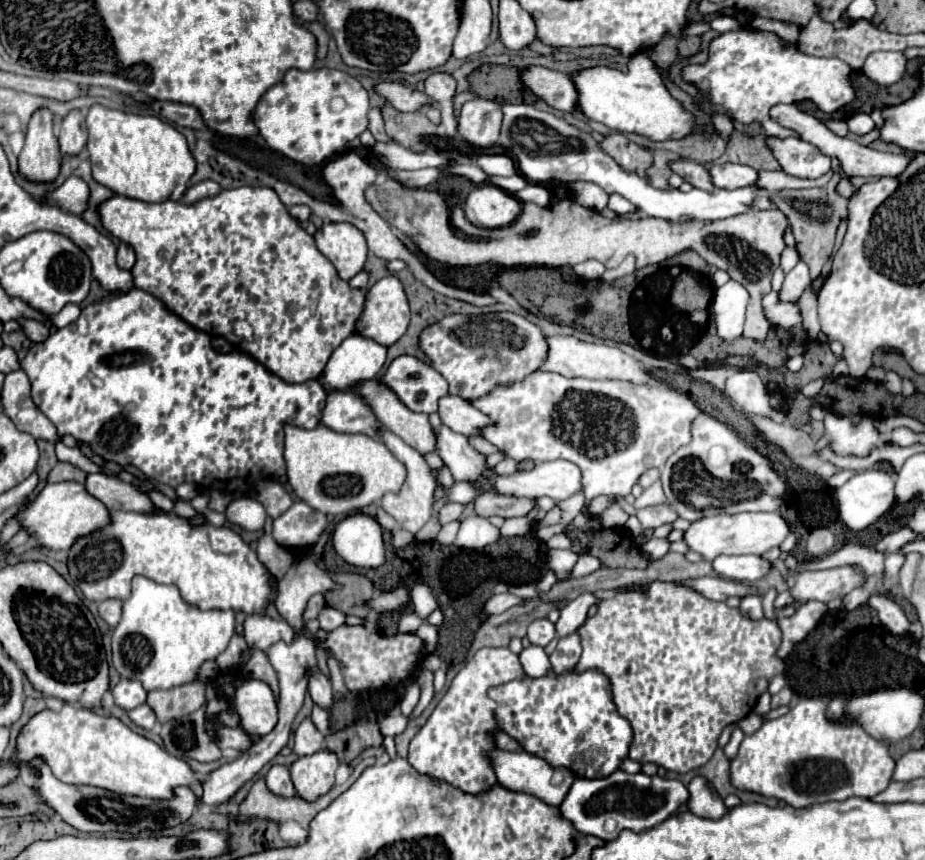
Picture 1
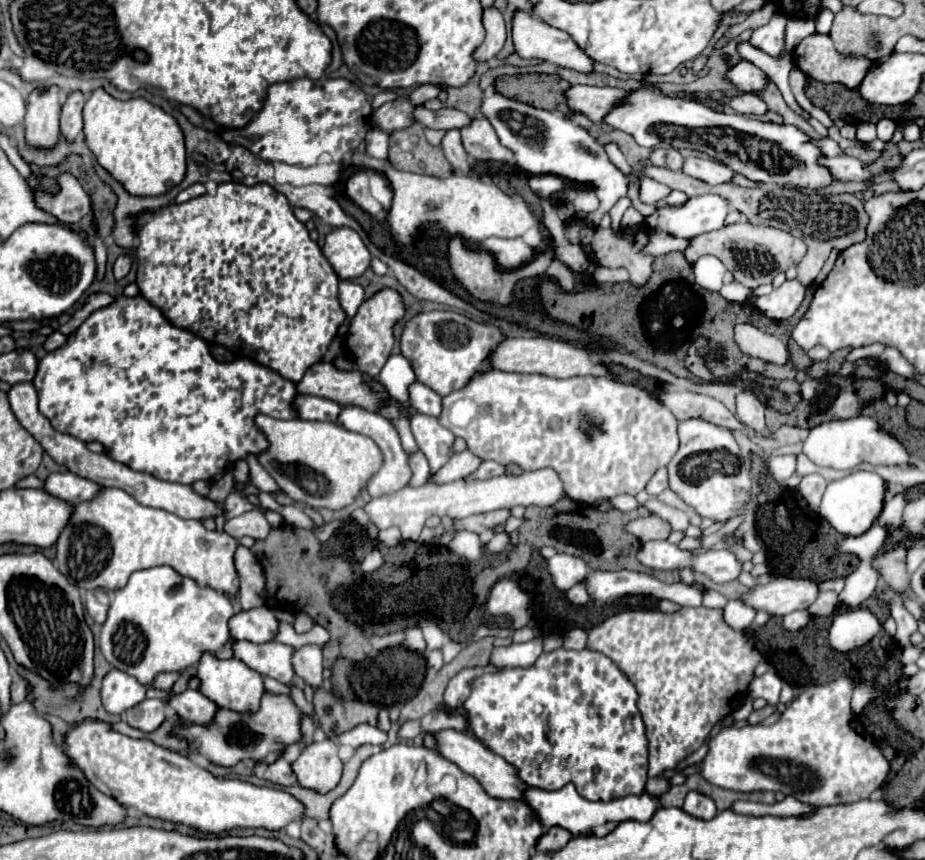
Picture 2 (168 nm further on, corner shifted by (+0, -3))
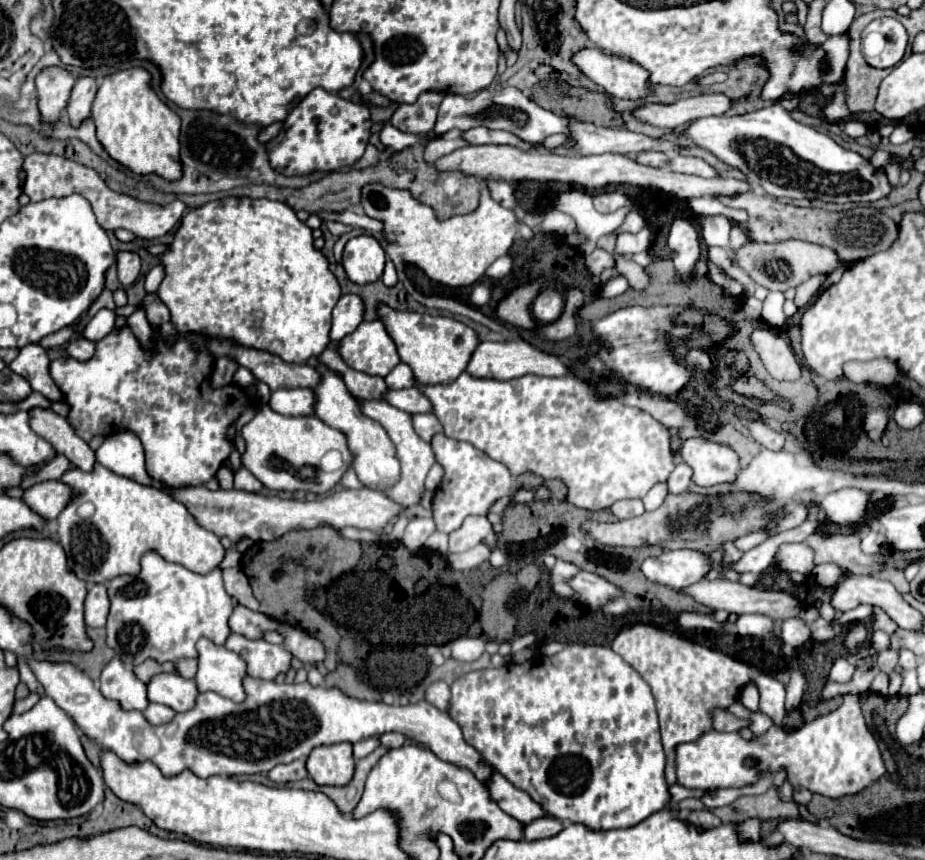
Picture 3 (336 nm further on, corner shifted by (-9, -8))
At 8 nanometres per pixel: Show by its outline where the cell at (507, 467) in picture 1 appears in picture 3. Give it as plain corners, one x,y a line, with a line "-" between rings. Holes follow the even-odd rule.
436,435
432,439
432,449
436,453
436,461
444,467
444,479
434,495
434,521
438,531
450,533
458,529
468,515
486,515
490,505
508,495
512,489
512,475
508,473
508,467
490,459
470,443

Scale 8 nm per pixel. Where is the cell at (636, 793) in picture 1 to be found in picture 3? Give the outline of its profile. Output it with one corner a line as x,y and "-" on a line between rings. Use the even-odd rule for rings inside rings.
494,773
490,779
490,795
494,801
498,801
498,805
512,817
516,817
522,823
528,821
536,821
536,817
550,817
544,807
536,801
532,801
532,797
528,797
528,793
524,793
522,789
514,787
510,781
506,781
500,773

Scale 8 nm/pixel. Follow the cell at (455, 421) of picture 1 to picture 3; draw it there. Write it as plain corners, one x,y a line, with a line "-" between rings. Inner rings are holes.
408,387
408,389
400,389
400,391
388,389
386,401
410,415
432,413
432,405
428,405
428,397
424,397
424,393
420,393
420,389
416,389
416,387

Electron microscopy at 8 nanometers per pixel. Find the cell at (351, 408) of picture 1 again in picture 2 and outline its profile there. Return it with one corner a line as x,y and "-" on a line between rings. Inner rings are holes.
297,394
293,400
293,410
303,420
329,420
335,422
335,416
339,414
339,404
321,396
309,396
309,394

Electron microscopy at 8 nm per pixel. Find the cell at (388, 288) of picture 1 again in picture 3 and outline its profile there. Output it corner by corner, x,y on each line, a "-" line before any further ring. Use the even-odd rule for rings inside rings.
380,319
362,321
354,333
340,341
338,353
348,367
380,377
386,377
400,363
396,345

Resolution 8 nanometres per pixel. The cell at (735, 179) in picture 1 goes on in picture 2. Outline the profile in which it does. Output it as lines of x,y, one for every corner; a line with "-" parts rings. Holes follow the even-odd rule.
697,156
685,158
681,172
689,174
693,178
699,178
707,184
723,184
735,174
723,162
717,162
717,160
711,160
711,158
697,158

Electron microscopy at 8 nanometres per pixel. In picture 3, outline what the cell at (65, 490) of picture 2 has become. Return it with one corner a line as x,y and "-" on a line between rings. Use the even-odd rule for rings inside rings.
44,481
32,485
24,493
24,501
30,505
32,511
52,521
64,511
64,505
72,501
72,489
68,489
68,485
64,485
62,481

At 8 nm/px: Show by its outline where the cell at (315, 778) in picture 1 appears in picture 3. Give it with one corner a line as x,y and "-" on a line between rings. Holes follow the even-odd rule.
350,743
316,747
306,761
308,775
316,785
344,787
354,775
354,757

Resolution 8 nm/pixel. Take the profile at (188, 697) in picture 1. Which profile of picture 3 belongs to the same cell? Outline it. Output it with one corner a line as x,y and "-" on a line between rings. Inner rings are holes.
182,659
176,663
176,669
184,679
194,679
196,669
198,669
198,661
196,659

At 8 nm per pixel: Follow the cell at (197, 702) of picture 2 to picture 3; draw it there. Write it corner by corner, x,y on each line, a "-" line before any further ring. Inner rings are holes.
162,673
148,683
148,699
172,707
176,713
184,713
196,705
198,689
194,681
182,679
178,673

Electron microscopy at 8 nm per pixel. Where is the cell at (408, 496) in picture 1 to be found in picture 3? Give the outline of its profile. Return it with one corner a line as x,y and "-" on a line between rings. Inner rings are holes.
328,371
322,375
320,385
314,389
316,395
316,417
320,417
324,423
330,427
346,433
348,437
348,447
356,455
354,459
354,471
358,479
368,487
368,489
388,489
388,485
396,485
400,479
400,461
396,461
396,445
392,445
392,439
388,433
384,433
384,427
360,413
360,405
356,405
356,399
350,395
346,389
344,381
336,377
334,371

